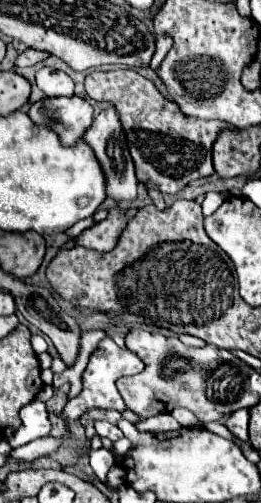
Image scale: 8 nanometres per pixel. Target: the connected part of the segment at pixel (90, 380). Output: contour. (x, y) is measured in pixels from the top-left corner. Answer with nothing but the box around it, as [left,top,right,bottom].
[64,336,145,424]

